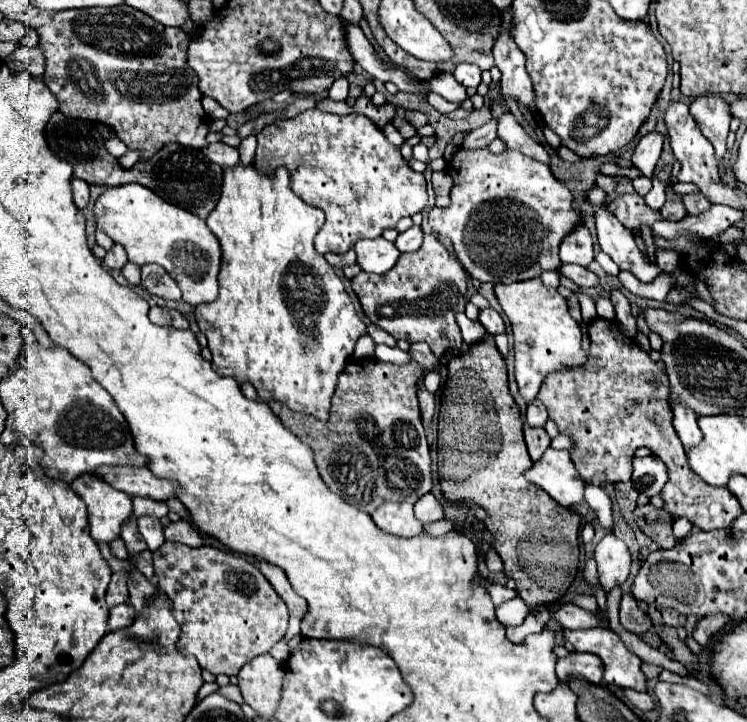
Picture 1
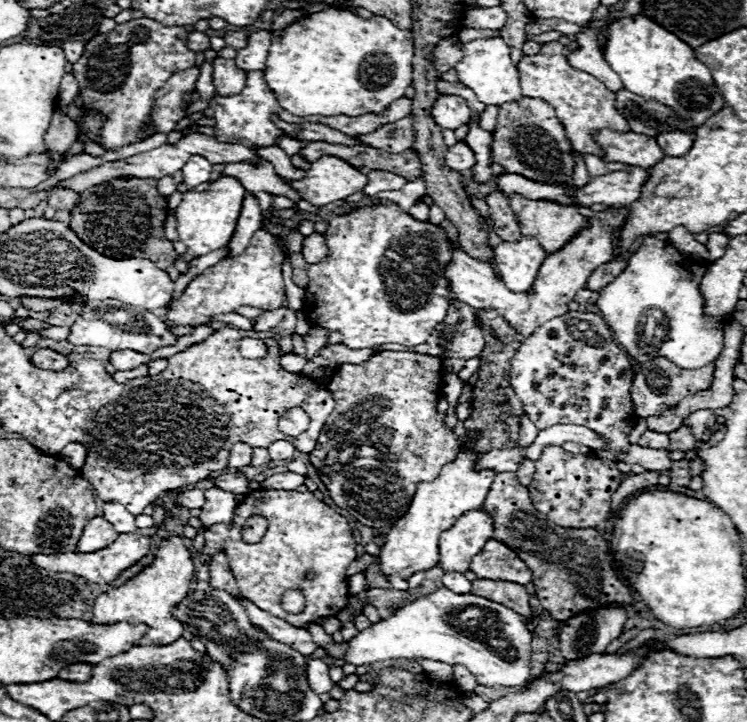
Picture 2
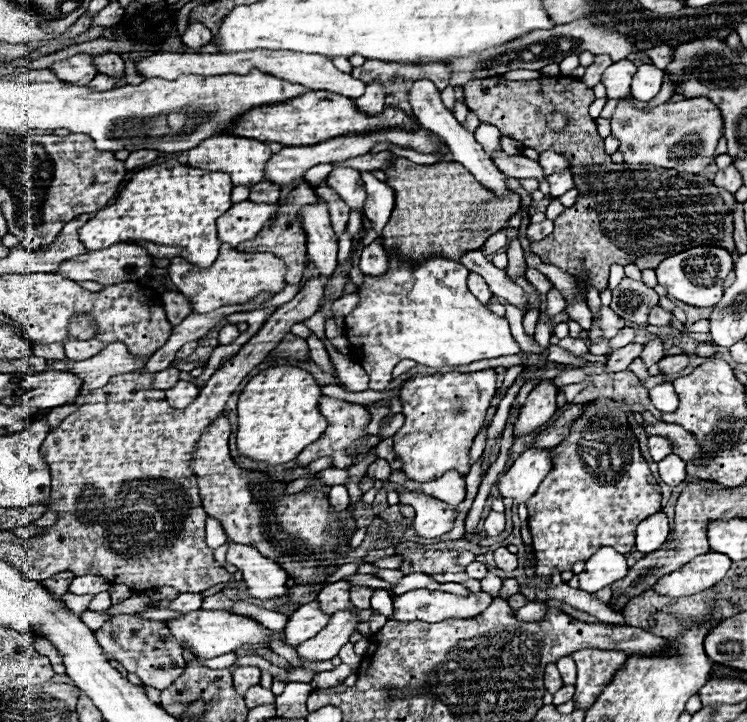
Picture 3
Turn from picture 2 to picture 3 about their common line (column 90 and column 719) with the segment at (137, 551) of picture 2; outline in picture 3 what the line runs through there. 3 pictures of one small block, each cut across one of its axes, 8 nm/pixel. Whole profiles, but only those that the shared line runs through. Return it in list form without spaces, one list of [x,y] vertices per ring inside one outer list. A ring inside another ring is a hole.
[[[710,550],[702,556],[696,556],[682,568],[670,572],[670,576],[668,574],[662,576],[652,588],[660,596],[670,596],[670,598],[692,596],[716,586],[726,576],[728,568],[730,568],[730,558]]]

